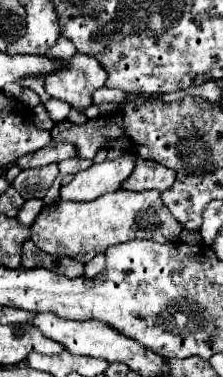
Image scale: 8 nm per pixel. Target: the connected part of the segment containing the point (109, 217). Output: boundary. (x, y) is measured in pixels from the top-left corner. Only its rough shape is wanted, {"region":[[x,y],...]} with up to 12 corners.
{"region":[[161,192],[43,206],[37,248],[87,264],[133,238],[177,242]]}

